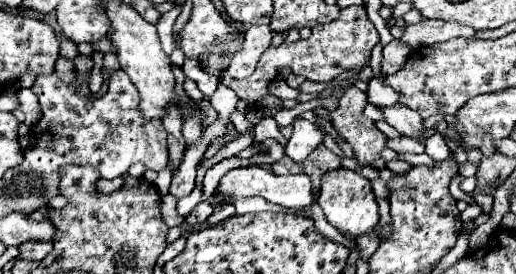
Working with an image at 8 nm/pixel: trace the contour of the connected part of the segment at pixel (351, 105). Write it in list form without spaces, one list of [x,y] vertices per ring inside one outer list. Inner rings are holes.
[[[350,86],[340,98],[340,106],[330,112],[330,122],[338,134],[354,148],[358,162],[368,164],[380,158],[388,138],[376,128],[372,120],[362,114],[364,106],[366,94],[356,86]]]

